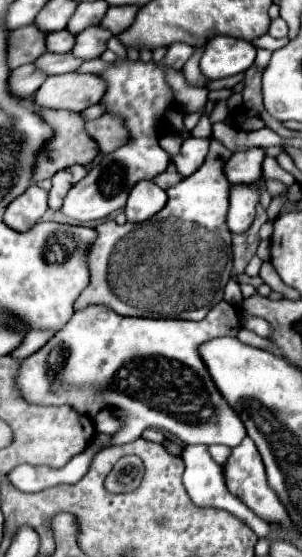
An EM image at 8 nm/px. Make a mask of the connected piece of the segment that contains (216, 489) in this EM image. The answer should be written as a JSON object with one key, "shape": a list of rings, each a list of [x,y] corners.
{"shape":[[[189,445],[183,449],[183,461],[185,461],[185,473],[183,473],[183,485],[185,485],[185,491],[187,495],[191,497],[191,501],[197,505],[197,507],[217,507],[217,509],[223,509],[229,511],[233,515],[237,515],[243,523],[247,523],[247,527],[253,529],[253,533],[259,537],[259,539],[265,539],[271,535],[271,527],[259,519],[247,505],[243,505],[237,497],[233,497],[225,485],[225,479],[223,479],[223,469],[221,465],[217,465],[211,455],[207,453],[207,447],[205,445]]]}

